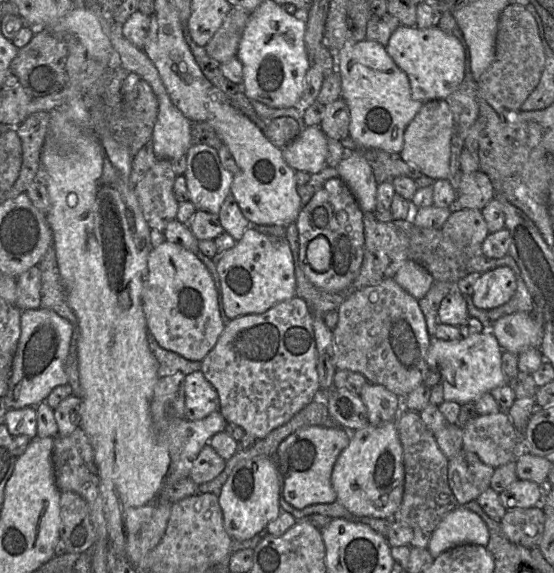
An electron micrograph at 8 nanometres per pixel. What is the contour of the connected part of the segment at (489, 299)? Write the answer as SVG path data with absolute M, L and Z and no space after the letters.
M501 266L481 274L472 294L479 309L493 309L508 302L516 290L515 275L507 266Z

